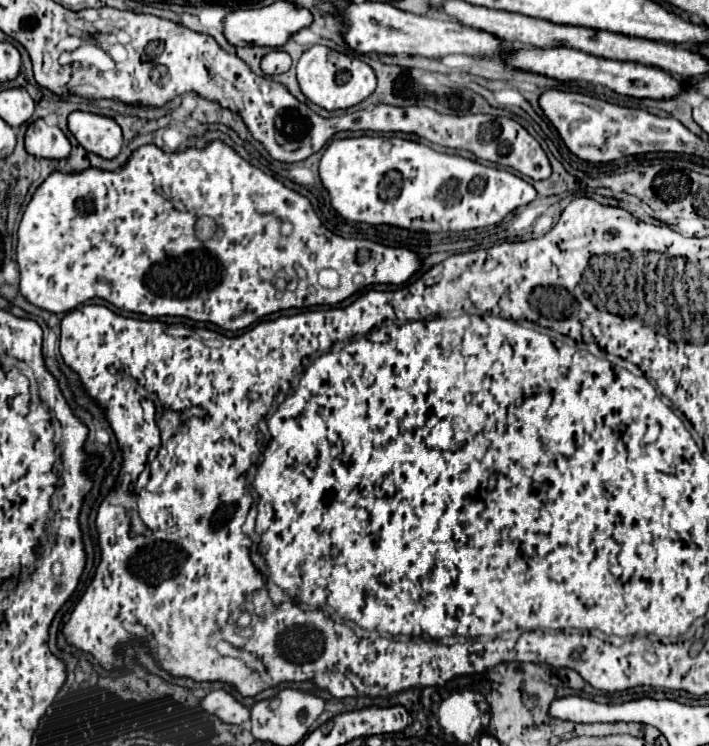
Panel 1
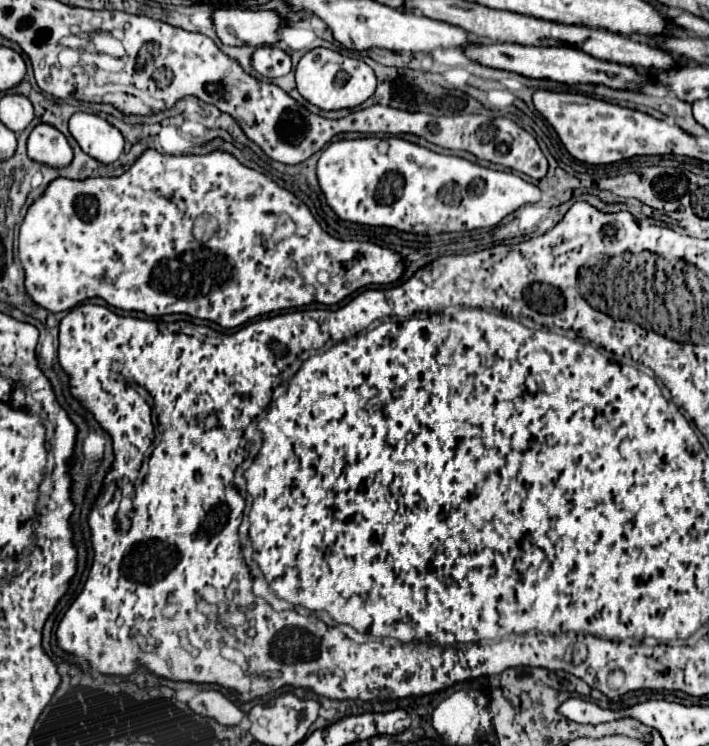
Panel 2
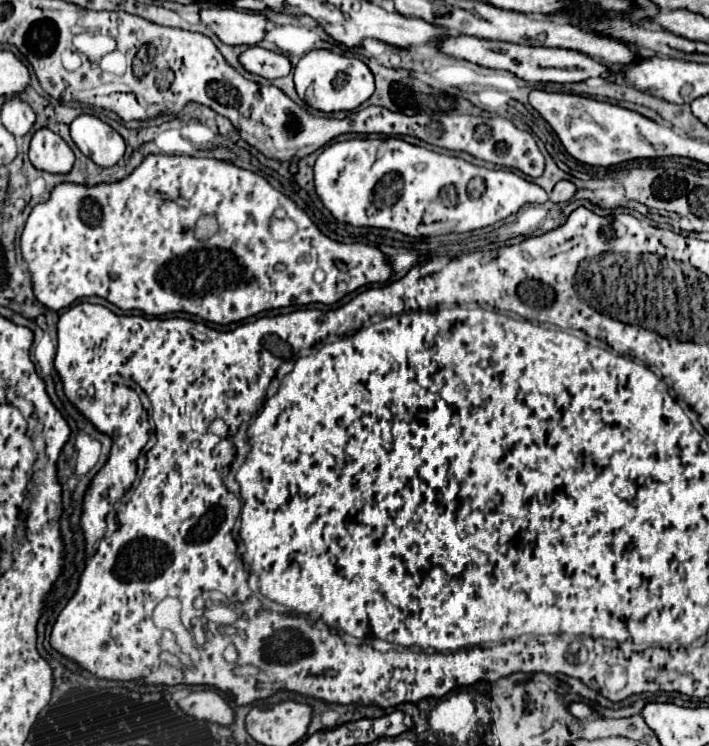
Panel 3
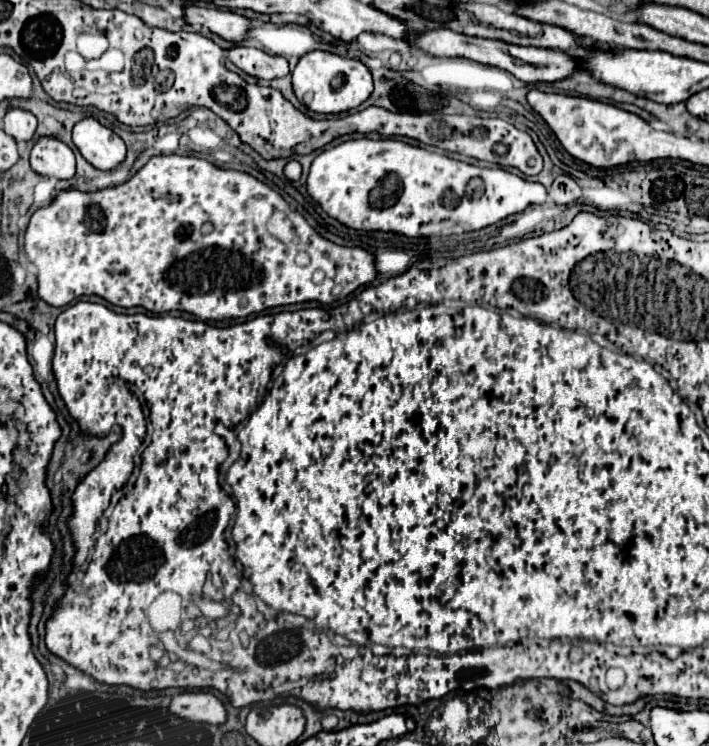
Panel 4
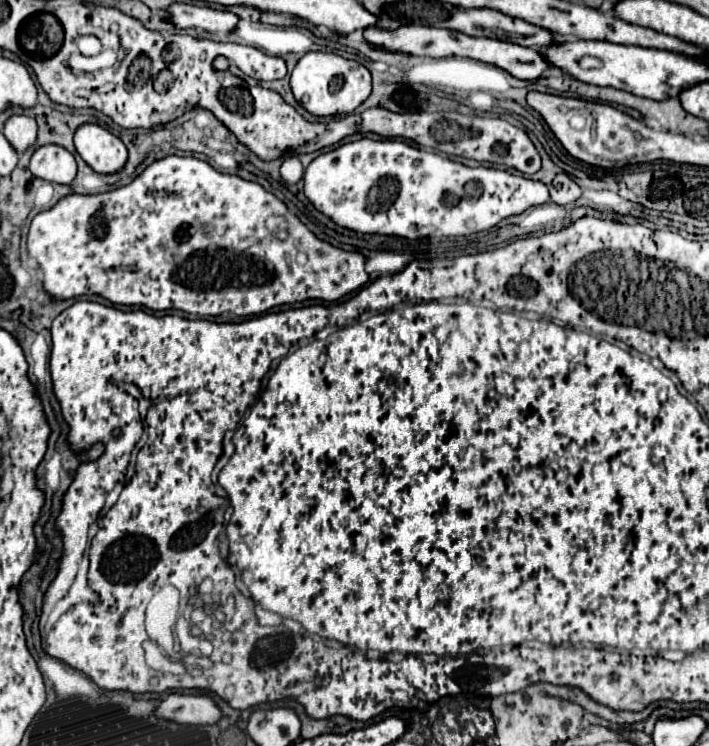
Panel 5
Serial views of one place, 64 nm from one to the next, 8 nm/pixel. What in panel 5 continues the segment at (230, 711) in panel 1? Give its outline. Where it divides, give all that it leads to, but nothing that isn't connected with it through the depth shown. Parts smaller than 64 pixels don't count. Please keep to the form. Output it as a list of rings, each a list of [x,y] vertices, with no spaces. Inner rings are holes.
[[[170,694],[156,710],[158,718],[178,724],[216,724],[222,714],[208,694]]]

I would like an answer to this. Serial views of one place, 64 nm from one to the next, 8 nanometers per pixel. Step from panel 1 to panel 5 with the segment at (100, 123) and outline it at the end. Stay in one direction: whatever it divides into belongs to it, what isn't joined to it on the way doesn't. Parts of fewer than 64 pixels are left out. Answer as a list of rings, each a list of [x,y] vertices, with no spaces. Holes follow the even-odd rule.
[[[94,122],[78,126],[74,134],[76,152],[98,174],[112,174],[122,170],[128,158],[128,150],[122,140]]]

